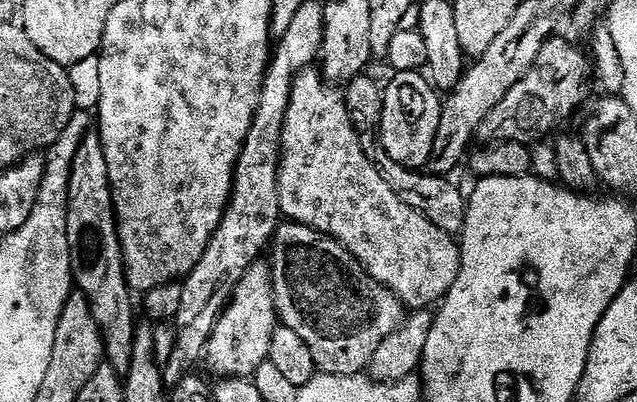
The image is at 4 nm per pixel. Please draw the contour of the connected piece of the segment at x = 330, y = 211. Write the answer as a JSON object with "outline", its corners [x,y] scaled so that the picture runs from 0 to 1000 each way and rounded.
{"outline":[[[496,167],[471,179],[457,214],[457,264],[451,264],[441,346],[438,502],[449,550],[495,567],[509,587],[531,597],[589,701],[612,716],[626,739],[637,769],[673,771],[691,759],[708,711],[714,711],[714,692],[721,692],[724,619],[719,600],[639,512],[601,453],[565,363],[565,338],[548,299],[540,236]]]}

